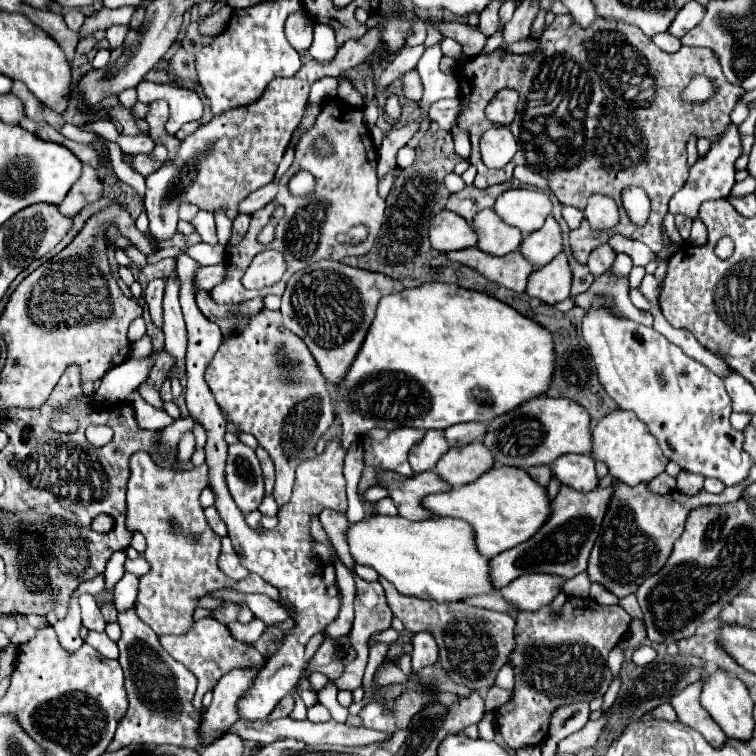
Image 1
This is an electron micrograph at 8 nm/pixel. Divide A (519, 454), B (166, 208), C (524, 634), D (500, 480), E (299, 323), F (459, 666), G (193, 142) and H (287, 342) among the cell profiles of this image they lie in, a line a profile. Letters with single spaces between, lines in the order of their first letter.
A
B G
C
D
E
F
H

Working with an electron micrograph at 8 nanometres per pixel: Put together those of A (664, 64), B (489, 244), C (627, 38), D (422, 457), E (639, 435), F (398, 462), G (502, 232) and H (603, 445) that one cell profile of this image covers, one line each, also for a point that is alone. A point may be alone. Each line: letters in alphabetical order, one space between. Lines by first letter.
A C
B G
D
E H
F

